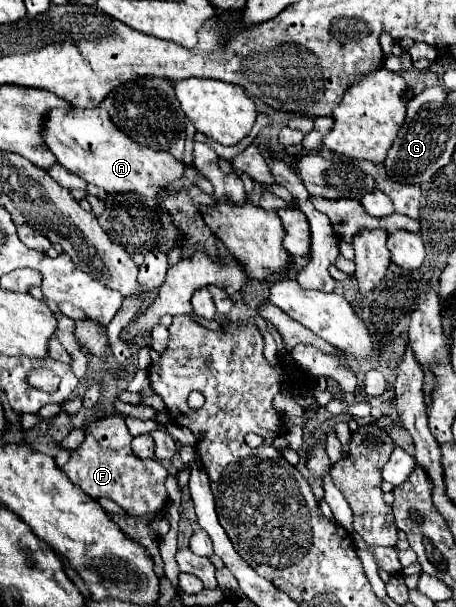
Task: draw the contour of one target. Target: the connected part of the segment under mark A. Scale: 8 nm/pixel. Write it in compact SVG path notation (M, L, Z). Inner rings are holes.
M100 107L52 109L46 119L48 125L44 127L44 139L58 163L106 193L138 193L144 197L156 197L160 189L180 179L184 173L184 165L170 153L148 149L130 137L124 137Z

